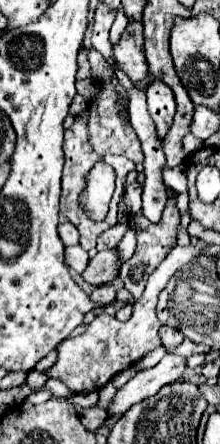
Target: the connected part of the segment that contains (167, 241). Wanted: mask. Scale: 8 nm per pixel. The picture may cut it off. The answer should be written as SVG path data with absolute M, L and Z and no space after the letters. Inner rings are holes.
M168 199L168 205L164 209L164 215L160 219L160 223L151 223L143 214L142 211L129 223L129 226L134 225L136 229L136 237L138 237L138 247L134 251L134 255L122 263L120 267L120 279L124 283L124 289L128 289L132 293L132 297L140 297L144 291L144 285L148 281L148 275L152 275L152 271L164 261L164 257L168 255L177 242L177 227L180 223L180 215L178 209L174 205L174 199Z

